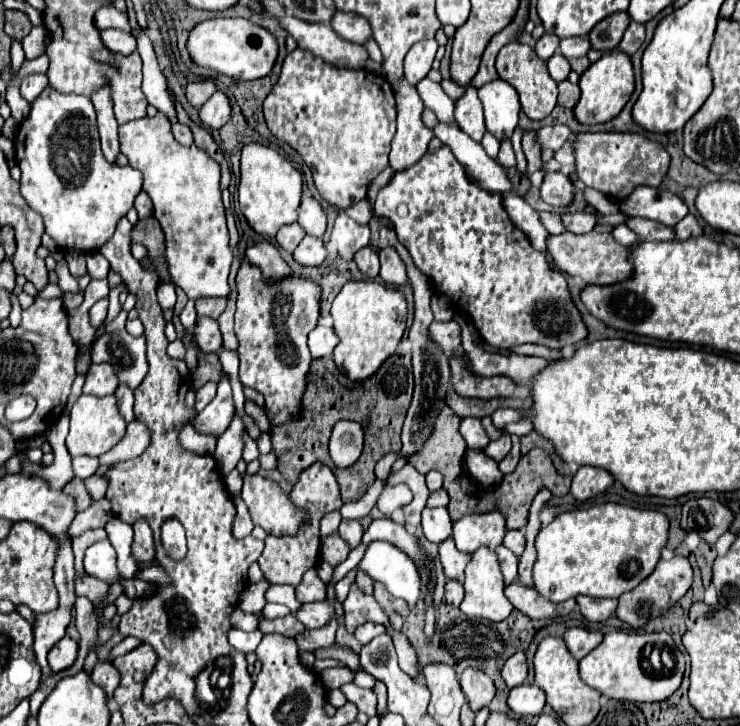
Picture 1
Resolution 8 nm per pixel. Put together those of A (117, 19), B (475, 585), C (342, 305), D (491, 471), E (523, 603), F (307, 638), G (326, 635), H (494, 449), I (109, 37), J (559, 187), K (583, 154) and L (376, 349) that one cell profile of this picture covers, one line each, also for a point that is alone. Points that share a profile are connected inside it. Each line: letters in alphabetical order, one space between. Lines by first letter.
A
B
C L
D
E
F G
H
I
J
K

